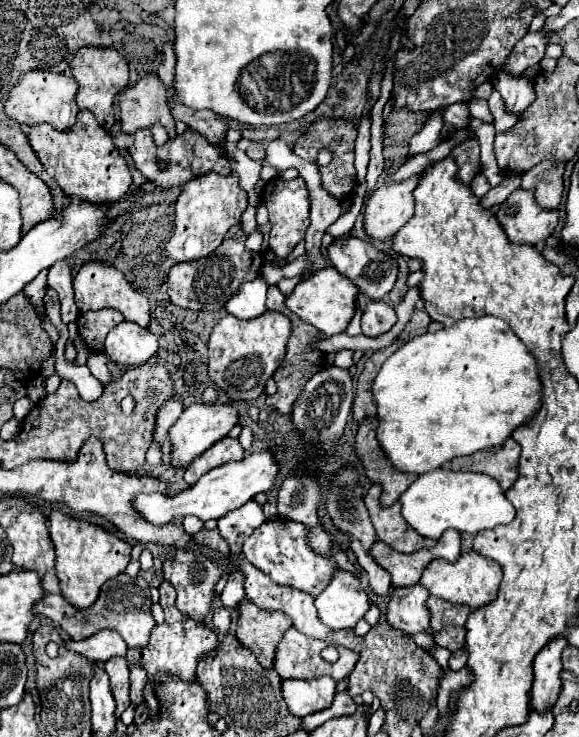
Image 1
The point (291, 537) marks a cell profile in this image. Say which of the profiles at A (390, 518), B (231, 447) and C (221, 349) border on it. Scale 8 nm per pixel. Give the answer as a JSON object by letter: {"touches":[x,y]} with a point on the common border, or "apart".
{"A":"apart","B":"apart","C":"apart"}

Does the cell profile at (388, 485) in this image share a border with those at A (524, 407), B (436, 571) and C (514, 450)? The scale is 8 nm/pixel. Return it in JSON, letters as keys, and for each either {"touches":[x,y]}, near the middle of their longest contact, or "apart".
{"A":{"touches":[385,453]},"B":"apart","C":"apart"}

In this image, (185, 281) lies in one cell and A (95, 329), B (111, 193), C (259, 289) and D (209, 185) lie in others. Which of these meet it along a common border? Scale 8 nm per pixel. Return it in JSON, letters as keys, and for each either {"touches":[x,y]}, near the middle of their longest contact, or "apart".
{"A":"apart","B":"apart","C":{"touches":[238,288]},"D":{"touches":[213,251]}}

